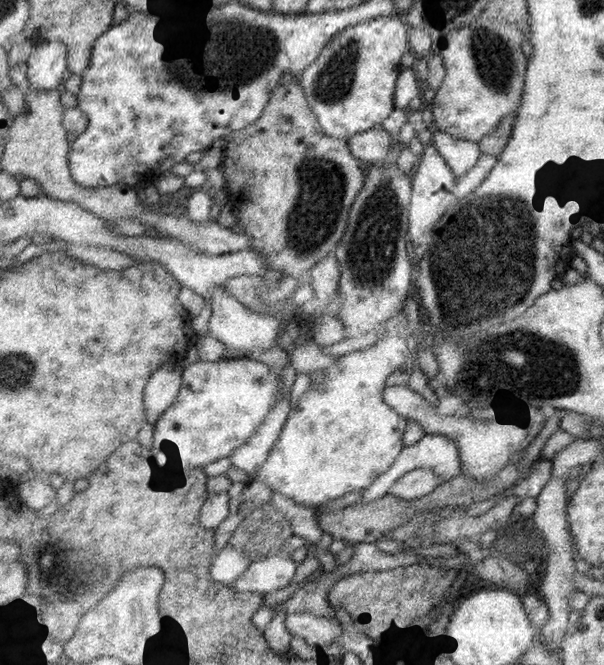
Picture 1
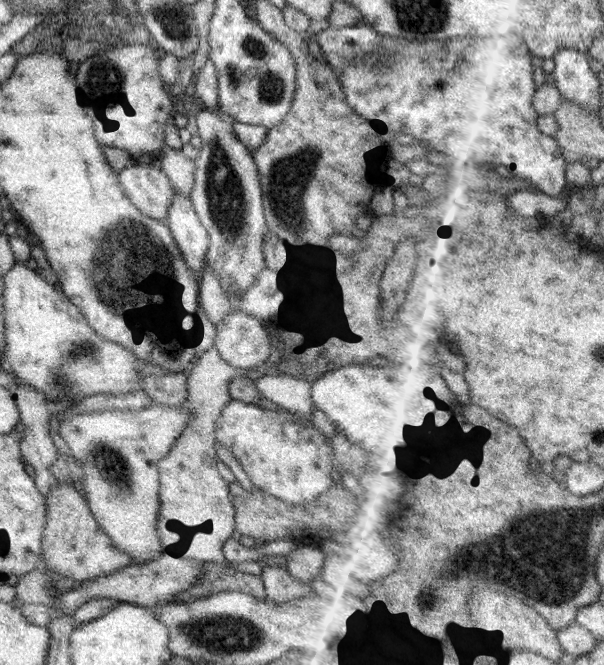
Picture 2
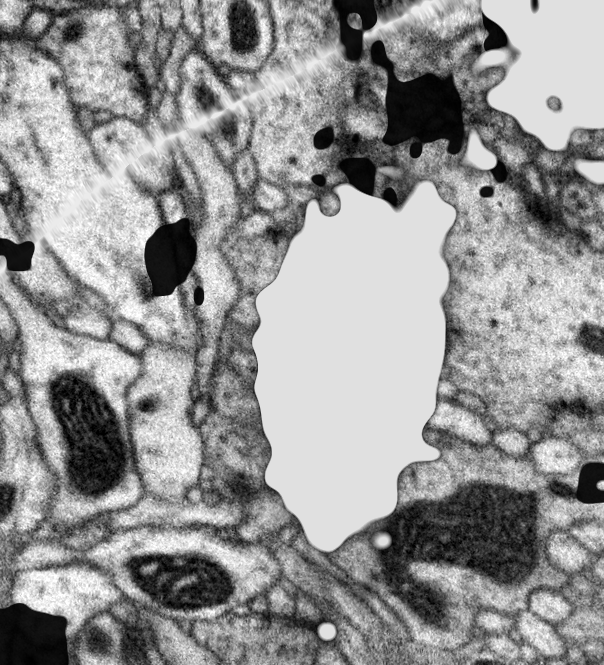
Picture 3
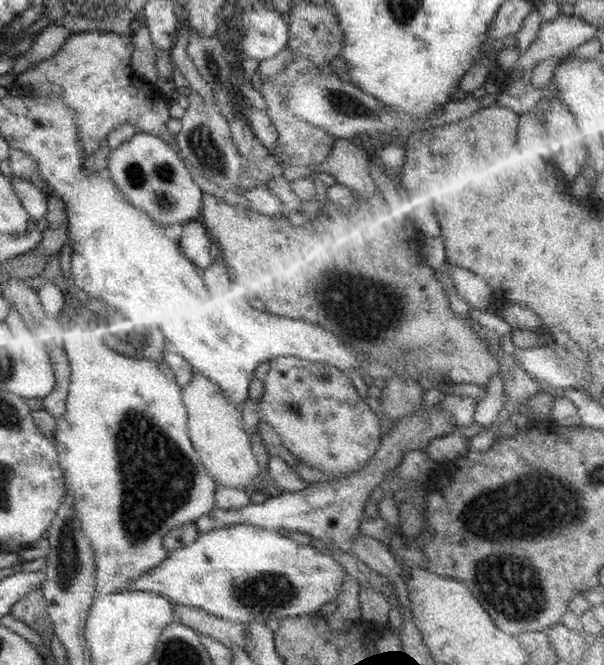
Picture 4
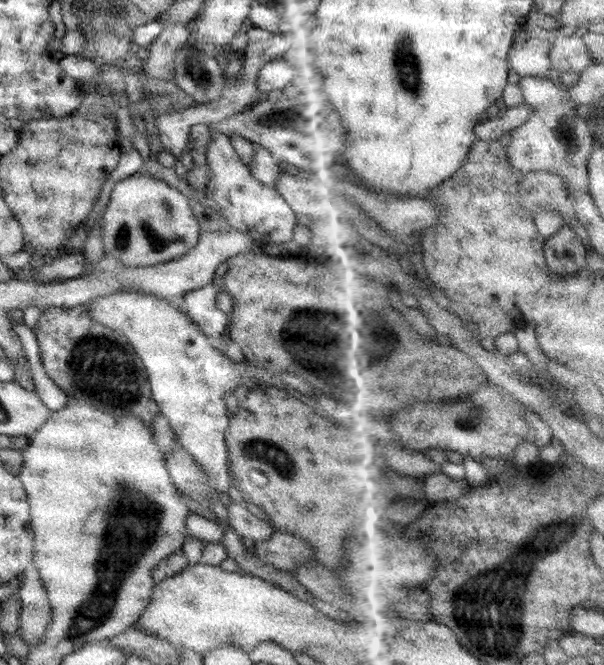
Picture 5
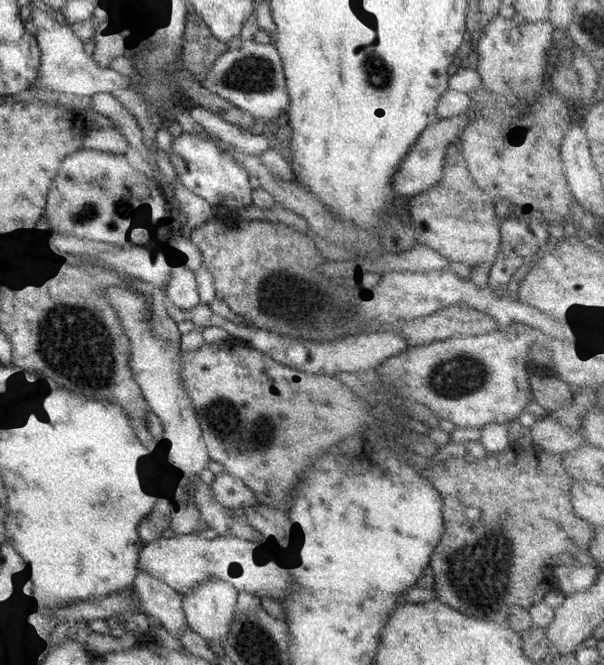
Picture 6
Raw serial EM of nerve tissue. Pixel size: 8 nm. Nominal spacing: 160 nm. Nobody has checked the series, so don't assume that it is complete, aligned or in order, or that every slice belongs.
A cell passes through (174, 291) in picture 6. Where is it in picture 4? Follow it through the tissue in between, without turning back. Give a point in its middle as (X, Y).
(195, 246)

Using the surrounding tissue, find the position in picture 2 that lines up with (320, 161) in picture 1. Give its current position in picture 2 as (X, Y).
(292, 165)

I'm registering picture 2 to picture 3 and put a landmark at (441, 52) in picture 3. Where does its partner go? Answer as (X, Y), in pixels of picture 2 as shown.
(448, 88)

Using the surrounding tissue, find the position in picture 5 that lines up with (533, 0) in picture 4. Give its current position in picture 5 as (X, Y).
(537, 33)

